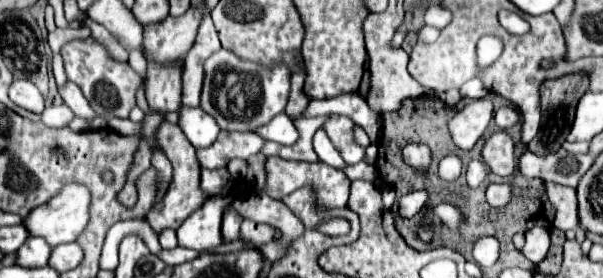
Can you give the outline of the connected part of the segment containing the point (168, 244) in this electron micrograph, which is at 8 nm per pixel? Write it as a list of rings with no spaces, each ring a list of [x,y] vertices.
[[[165,229],[165,231],[159,235],[159,243],[161,243],[163,249],[175,249],[175,247],[179,247],[177,235],[175,235],[173,229]]]

